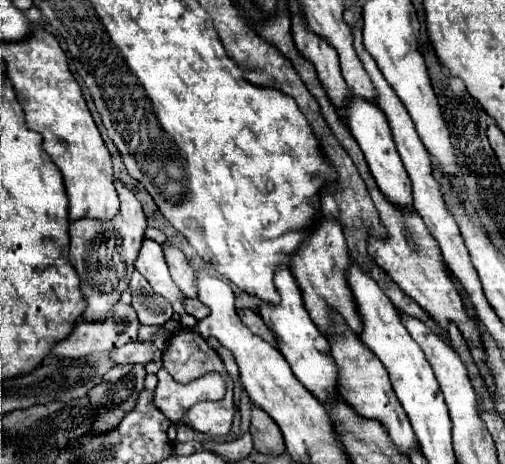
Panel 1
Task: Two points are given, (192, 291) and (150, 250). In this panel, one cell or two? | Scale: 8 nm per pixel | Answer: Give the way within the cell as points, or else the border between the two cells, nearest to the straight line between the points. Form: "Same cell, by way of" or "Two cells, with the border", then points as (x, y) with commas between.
Two cells, with the border (162, 245), (170, 275), (187, 298)

